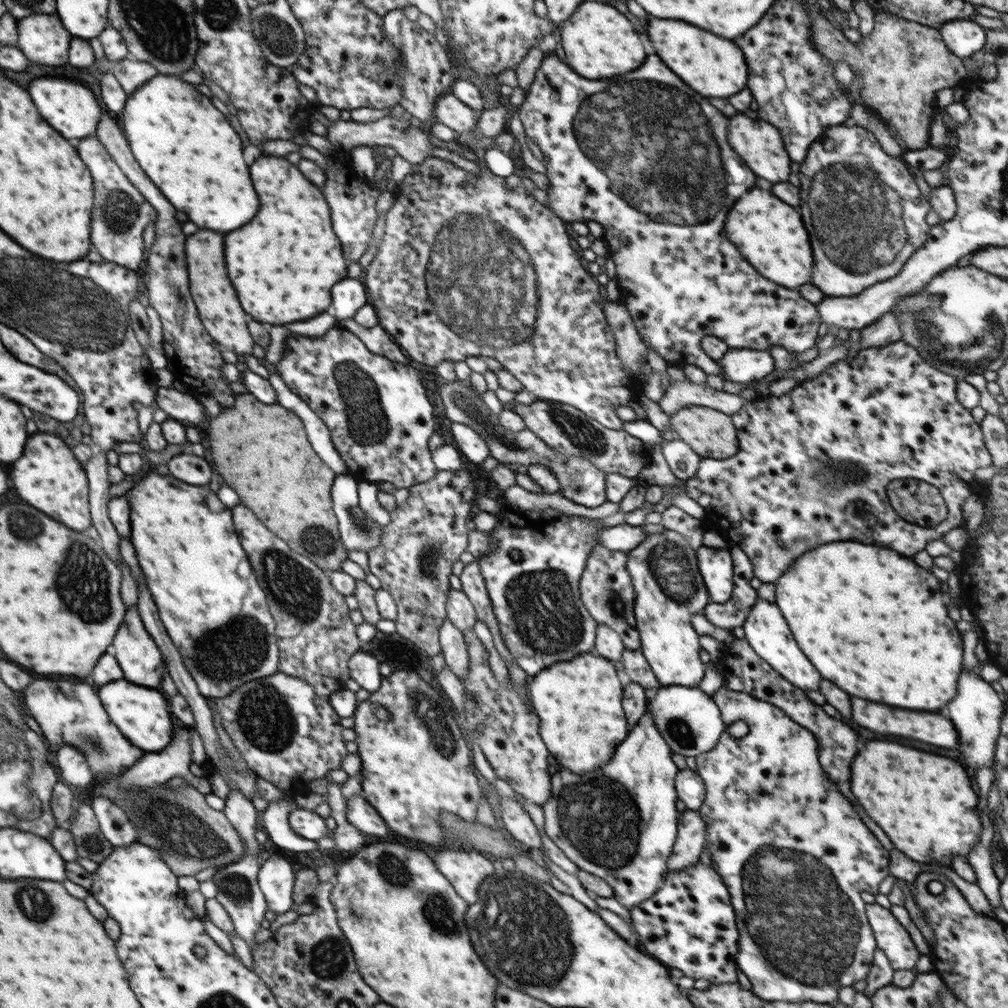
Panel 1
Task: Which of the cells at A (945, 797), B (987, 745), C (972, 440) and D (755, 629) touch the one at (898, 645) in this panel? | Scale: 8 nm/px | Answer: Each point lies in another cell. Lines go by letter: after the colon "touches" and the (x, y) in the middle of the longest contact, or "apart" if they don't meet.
A: apart
B: touches (956, 688)
C: touches (846, 540)
D: touches (796, 641)

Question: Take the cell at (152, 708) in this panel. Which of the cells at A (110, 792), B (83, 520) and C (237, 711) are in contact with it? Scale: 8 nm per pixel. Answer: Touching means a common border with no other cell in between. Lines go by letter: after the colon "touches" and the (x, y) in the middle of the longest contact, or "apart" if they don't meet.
A: touches (159, 750)
B: apart
C: apart

